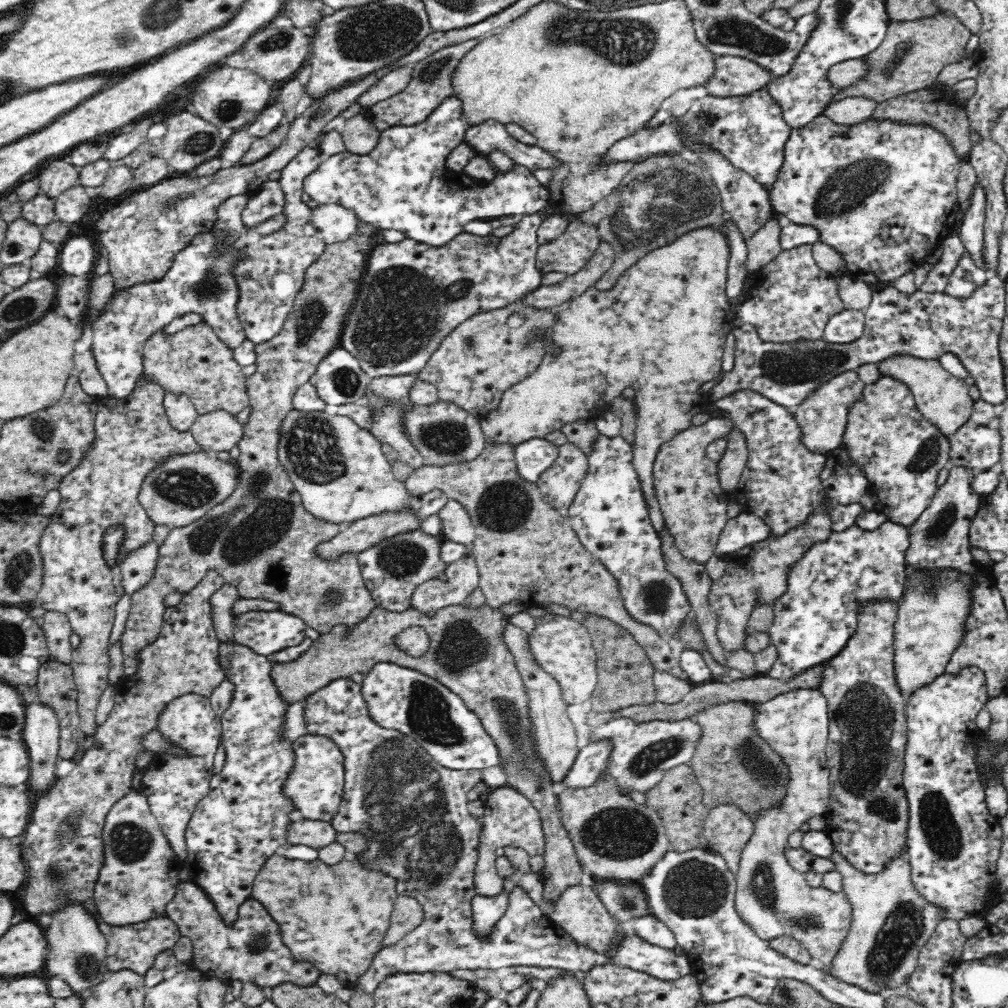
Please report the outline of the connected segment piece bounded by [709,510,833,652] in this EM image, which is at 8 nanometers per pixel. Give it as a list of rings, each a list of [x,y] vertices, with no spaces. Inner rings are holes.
[[[824,510],[814,512],[808,522],[801,524],[804,526],[798,526],[784,536],[769,535],[760,543],[748,545],[723,557],[726,572],[719,579],[713,579],[709,602],[718,613],[717,637],[726,652],[736,652],[743,648],[756,601],[772,603],[773,606],[787,588],[786,577],[791,562],[802,558],[813,542],[826,540],[833,532],[830,516]]]

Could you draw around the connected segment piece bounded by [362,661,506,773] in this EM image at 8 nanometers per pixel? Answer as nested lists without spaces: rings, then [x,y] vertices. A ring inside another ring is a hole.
[[[380,661],[364,674],[362,684],[372,719],[383,728],[412,737],[441,767],[485,773],[506,766],[498,745],[483,728],[480,717],[467,707],[463,697],[439,680],[416,669],[404,668],[404,665]]]

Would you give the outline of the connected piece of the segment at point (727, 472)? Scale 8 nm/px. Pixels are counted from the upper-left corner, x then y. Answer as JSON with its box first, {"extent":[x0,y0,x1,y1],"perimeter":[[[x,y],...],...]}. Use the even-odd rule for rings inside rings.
{"extent":[718,426,748,494],"perimeter":[[[734,426],[730,440],[727,440],[726,455],[718,463],[719,482],[721,488],[728,494],[737,489],[746,460],[748,450],[744,435]]]}

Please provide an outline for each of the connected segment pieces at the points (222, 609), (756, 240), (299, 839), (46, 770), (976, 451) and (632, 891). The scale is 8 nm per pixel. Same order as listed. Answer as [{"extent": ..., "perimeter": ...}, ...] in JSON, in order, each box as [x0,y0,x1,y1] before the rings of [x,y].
[{"extent":[212,584,239,644],"perimeter":[[[224,584],[218,591],[212,594],[212,612],[218,638],[223,644],[235,644],[235,628],[231,608],[236,600],[239,600],[239,591],[232,585]]]},{"extent":[746,218,782,273],"perimeter":[[[776,218],[768,220],[764,228],[760,228],[752,236],[748,237],[746,242],[748,246],[747,267],[750,272],[754,273],[774,260],[782,252],[780,249],[780,225]]]},{"extent":[288,819,339,850],"perimeter":[[[300,819],[293,821],[288,828],[288,841],[292,844],[303,844],[318,850],[331,842],[336,841],[339,832],[330,822]]]},{"extent":[21,702,61,792],"perimeter":[[[33,702],[25,704],[25,723],[21,740],[29,754],[29,780],[28,785],[34,790],[43,792],[52,786],[57,776],[54,774],[54,764],[59,758],[59,740],[61,726],[56,711],[46,703]]]},{"extent":[949,424,1001,472],"perimeter":[[[964,424],[955,435],[950,436],[949,466],[965,467],[973,472],[988,471],[1001,462],[1001,434],[988,426]]]},{"extent":[586,874,651,927],"perimeter":[[[591,874],[586,880],[596,886],[600,902],[621,925],[629,927],[634,919],[651,914],[648,895],[638,880],[600,879]]]}]

